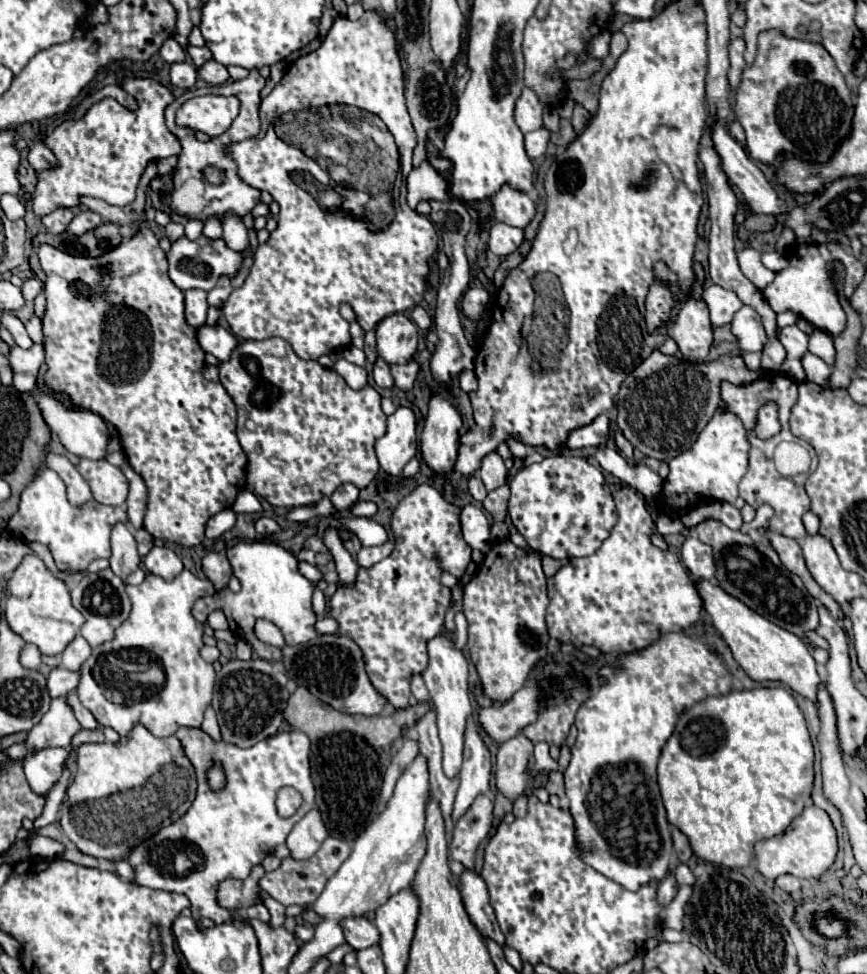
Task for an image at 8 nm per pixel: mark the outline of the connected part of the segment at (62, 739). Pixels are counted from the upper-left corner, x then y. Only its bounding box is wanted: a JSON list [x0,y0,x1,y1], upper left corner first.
[7,697,81,761]

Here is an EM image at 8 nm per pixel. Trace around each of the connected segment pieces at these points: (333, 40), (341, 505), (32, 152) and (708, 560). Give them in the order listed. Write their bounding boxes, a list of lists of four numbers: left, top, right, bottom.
[[261,11,415,153],[331,485,359,511],[29,141,57,171],[681,535,715,579]]

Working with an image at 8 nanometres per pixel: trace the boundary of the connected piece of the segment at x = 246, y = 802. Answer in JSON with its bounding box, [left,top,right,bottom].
[129,727,315,923]

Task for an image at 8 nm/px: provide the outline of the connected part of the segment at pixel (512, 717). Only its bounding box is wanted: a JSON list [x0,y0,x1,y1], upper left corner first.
[479,685,539,743]

